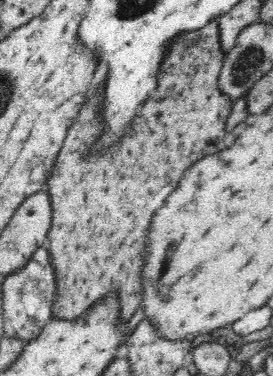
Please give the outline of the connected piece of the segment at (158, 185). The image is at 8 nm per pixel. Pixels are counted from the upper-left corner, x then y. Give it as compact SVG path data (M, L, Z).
M212 19L208 26L196 32L180 34L172 40L168 56L164 58L164 64L158 72L156 92L140 106L140 112L136 112L138 116L136 120L132 120L126 136L118 144L110 146L102 156L92 156L92 150L96 140L104 132L100 106L104 102L106 82L102 82L86 100L84 108L80 110L80 120L68 130L66 142L63 142L48 177L46 192L52 203L52 222L46 246L56 275L52 318L74 320L112 292L120 296L120 321L123 324L140 308L140 302L144 298L142 268L146 264L142 256L146 252L146 236L154 212L166 204L166 198L176 190L176 184L180 182L184 170L188 170L196 160L202 160L204 156L216 154L226 148L226 120L232 112L233 100L225 96L219 86L226 55L220 45L218 24L218 20Z

